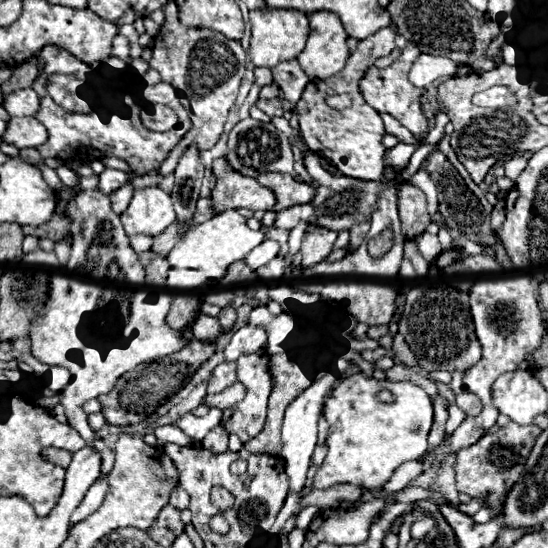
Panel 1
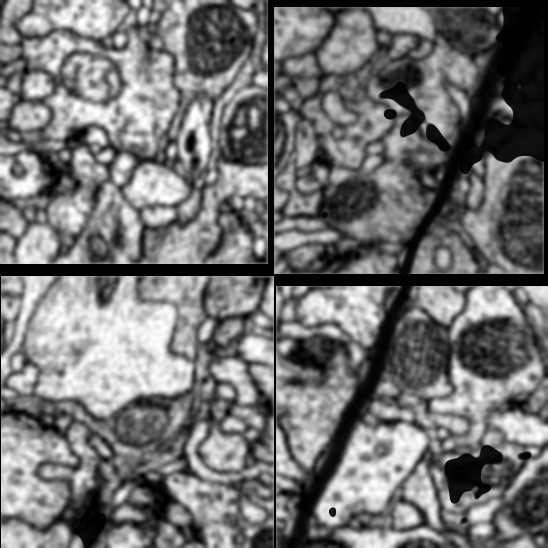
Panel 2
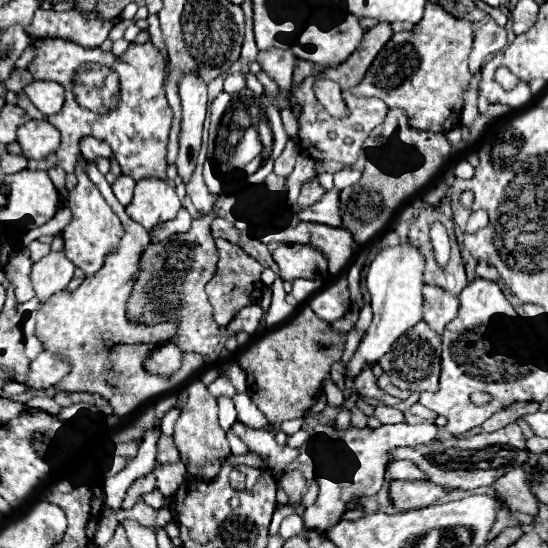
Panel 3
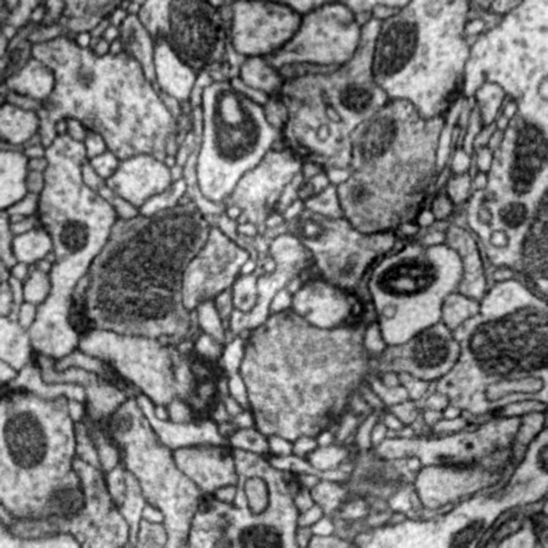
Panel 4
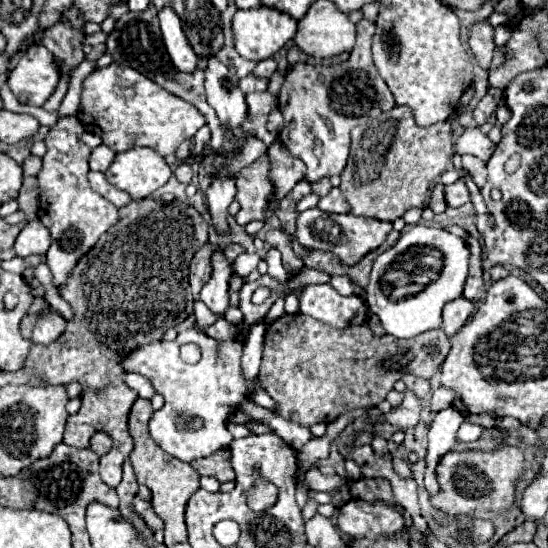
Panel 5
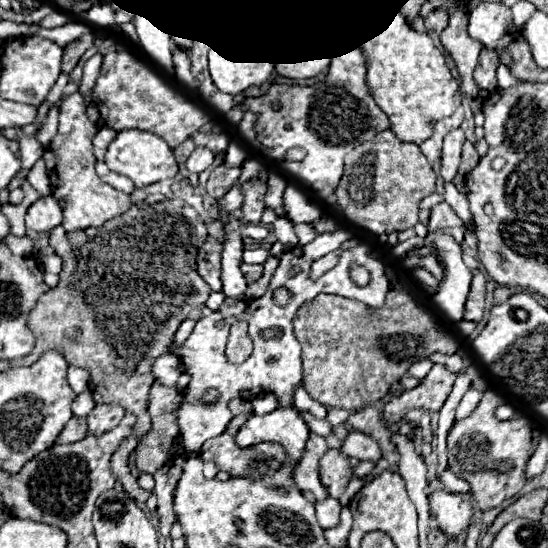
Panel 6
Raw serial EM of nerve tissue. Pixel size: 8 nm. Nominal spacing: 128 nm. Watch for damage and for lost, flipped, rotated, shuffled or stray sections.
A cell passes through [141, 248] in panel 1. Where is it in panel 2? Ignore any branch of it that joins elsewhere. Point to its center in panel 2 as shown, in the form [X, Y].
[153, 217]

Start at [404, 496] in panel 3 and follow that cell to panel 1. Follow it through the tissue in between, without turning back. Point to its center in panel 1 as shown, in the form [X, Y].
[407, 496]

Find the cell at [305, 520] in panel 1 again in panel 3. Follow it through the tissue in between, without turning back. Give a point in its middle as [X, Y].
[291, 526]

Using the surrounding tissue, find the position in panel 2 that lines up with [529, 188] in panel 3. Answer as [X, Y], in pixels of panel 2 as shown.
[531, 200]

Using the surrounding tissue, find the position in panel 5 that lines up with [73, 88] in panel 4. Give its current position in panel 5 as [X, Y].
[74, 90]

